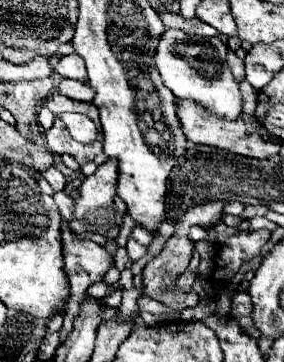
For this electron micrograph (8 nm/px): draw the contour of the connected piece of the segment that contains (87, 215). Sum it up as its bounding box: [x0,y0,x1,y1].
[69,162,125,244]

